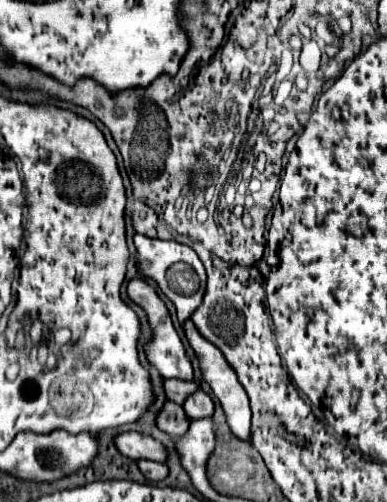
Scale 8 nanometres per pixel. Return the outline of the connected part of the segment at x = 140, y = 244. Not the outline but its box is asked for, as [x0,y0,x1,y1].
[134,234,206,324]

